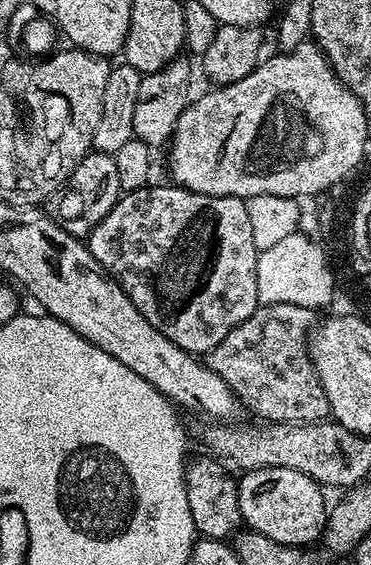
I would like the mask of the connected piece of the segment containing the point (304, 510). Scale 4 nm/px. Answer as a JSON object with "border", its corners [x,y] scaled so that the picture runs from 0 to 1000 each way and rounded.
{"border":[[[725,827],[722,830],[690,830],[687,834],[660,835],[642,848],[642,878],[647,880],[647,908],[652,910],[655,927],[677,940],[695,940],[712,950],[733,950],[733,958],[755,958],[765,965],[776,965],[779,968],[825,968],[836,965],[836,959],[865,956],[868,942],[879,936],[879,915],[884,910],[884,888],[879,890],[879,883],[873,878],[871,864],[844,848],[841,844],[830,844],[819,837],[809,837],[798,830],[765,830],[763,827]]]}

